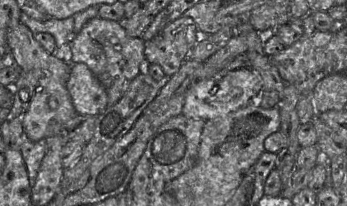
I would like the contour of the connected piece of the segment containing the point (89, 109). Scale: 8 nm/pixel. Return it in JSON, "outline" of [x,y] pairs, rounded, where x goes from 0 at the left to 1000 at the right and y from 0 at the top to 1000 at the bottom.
{"outline":[[[239,306],[207,311],[193,437],[225,558],[282,568],[311,519],[300,417]]]}

